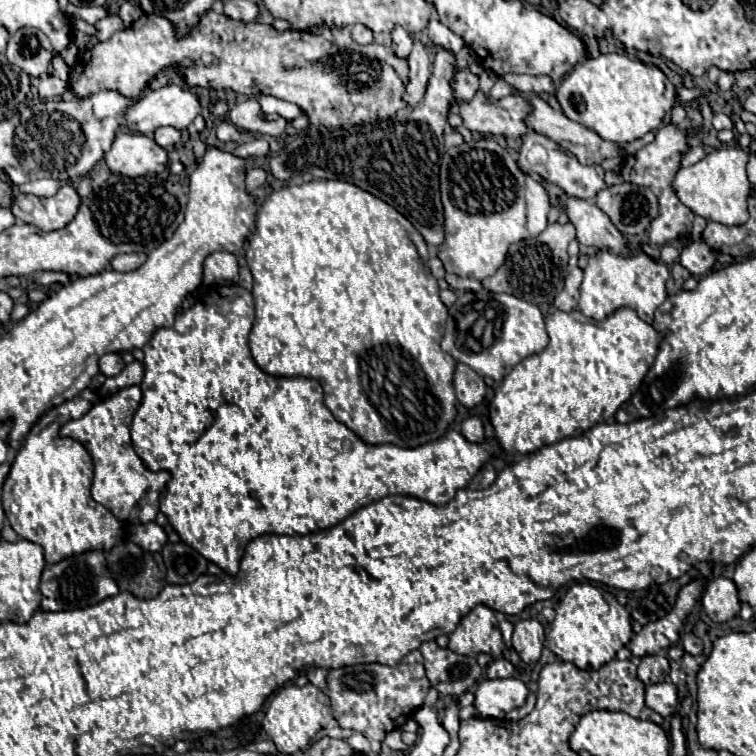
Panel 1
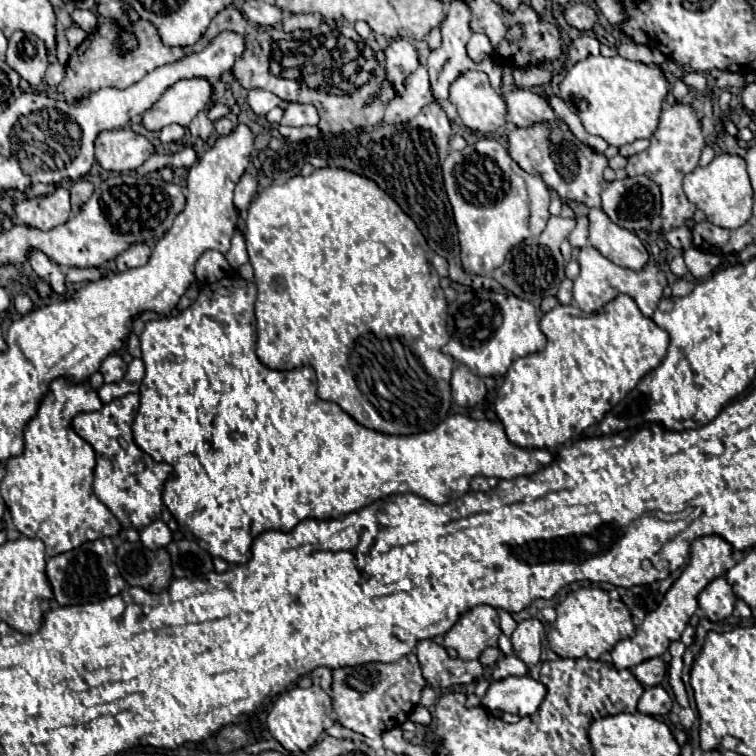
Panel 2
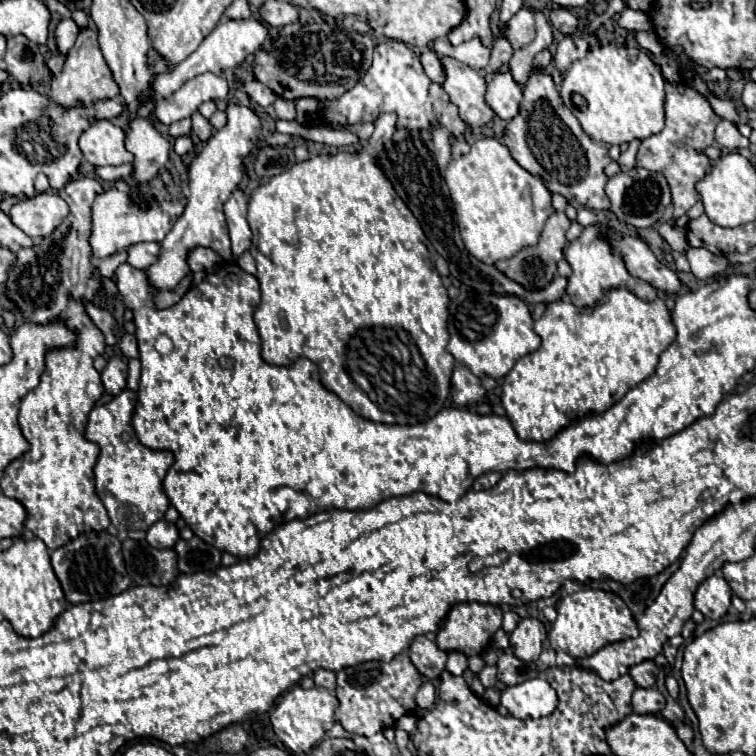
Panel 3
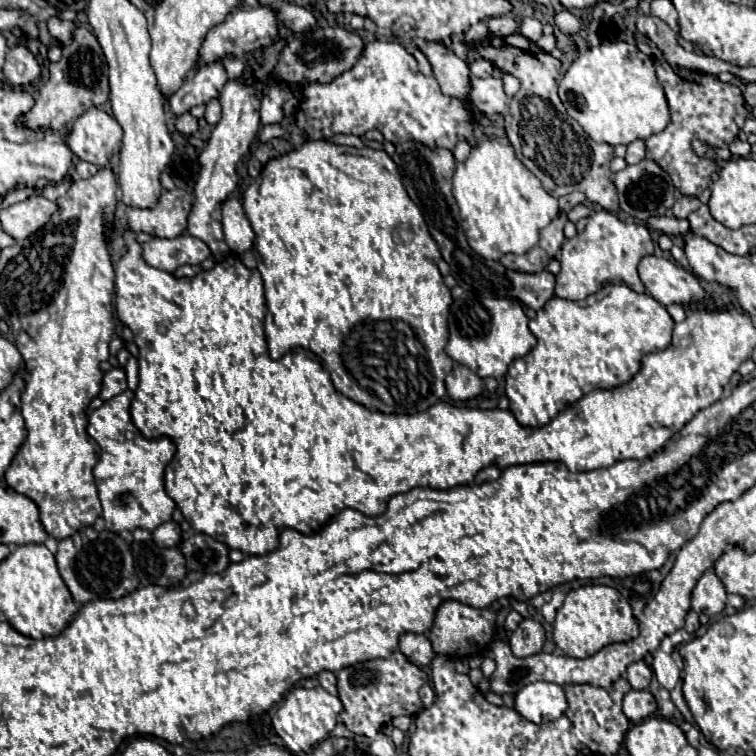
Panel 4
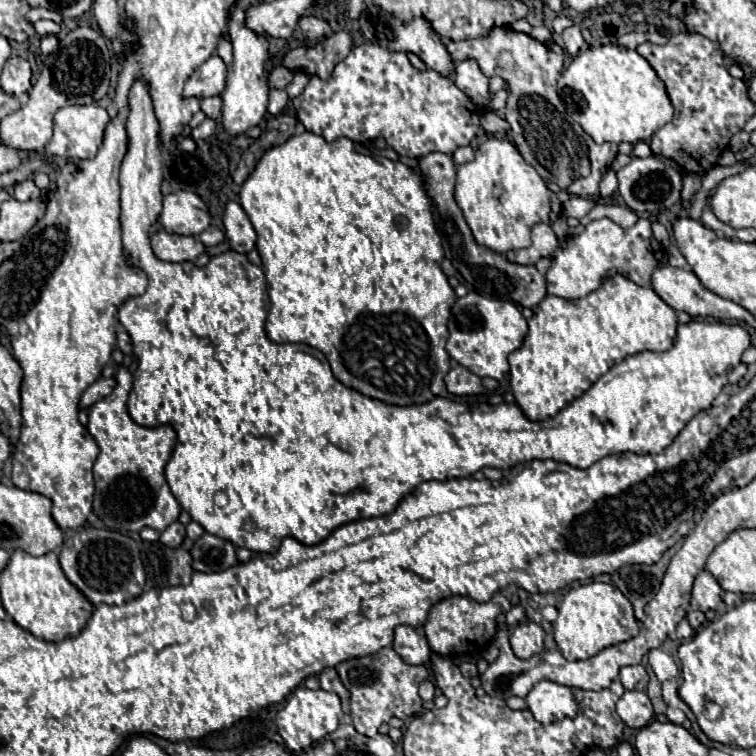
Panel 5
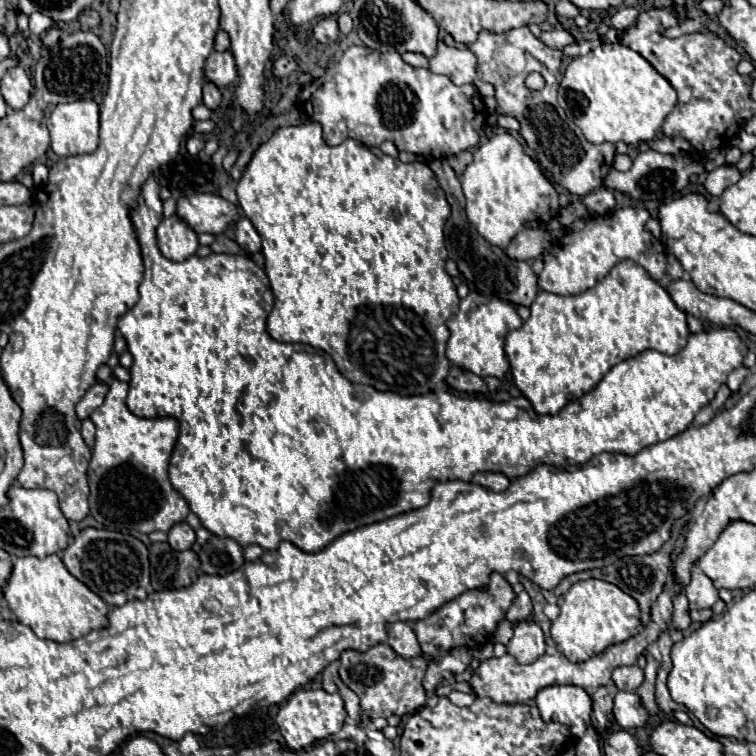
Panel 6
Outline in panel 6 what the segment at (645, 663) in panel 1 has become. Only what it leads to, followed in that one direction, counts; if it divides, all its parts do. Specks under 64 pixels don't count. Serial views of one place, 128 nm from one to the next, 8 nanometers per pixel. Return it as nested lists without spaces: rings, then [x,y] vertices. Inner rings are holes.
[[[620,666],[612,672],[612,682],[618,690],[634,692],[644,682],[644,672],[638,666]]]

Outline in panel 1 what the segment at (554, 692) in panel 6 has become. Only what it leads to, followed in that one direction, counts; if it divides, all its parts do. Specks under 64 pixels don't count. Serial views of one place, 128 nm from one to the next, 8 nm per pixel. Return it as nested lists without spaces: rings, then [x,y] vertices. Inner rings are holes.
[[[520,678],[484,680],[476,690],[476,712],[484,718],[504,718],[506,712],[524,706],[530,688]]]

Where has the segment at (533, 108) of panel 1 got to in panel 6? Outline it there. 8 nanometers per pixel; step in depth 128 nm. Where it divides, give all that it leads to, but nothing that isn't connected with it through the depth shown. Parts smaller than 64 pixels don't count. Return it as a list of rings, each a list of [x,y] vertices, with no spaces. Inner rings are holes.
[[[442,40],[436,46],[436,54],[428,60],[428,70],[434,74],[446,74],[454,84],[474,84],[476,56],[468,50],[446,46]]]

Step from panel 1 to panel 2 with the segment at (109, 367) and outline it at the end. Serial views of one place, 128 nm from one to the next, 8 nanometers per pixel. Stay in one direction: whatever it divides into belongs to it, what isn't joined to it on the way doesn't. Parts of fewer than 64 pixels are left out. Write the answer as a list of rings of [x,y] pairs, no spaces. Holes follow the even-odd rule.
[[[110,354],[102,366],[100,366],[100,372],[104,376],[104,382],[110,384],[110,382],[120,382],[126,374],[126,362],[118,356],[118,354]]]

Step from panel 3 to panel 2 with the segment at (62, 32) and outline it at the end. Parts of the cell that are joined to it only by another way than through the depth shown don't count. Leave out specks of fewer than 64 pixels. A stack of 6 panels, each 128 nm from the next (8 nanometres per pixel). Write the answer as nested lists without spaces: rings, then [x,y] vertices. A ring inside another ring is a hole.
[[[70,26],[70,28],[66,28],[66,40],[68,40],[68,44],[70,44],[72,48],[80,46],[80,44],[82,44],[82,40],[84,40],[84,36],[88,36],[88,34],[86,34],[84,30],[76,28],[76,26]]]

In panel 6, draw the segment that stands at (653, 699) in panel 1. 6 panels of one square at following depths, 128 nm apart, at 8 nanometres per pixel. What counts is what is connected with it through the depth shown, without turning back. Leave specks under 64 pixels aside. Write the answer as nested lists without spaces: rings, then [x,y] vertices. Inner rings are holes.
[[[618,692],[614,696],[614,708],[612,708],[614,720],[624,728],[638,728],[646,724],[646,710],[640,702],[640,696],[636,692]]]

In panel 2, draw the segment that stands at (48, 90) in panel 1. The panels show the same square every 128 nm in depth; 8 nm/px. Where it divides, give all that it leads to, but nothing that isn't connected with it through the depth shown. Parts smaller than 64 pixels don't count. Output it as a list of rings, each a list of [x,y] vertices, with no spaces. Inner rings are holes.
[[[56,62],[56,64],[50,64],[48,66],[48,70],[46,70],[46,82],[50,84],[50,86],[58,86],[60,82],[62,82],[62,78],[64,78],[64,66],[60,64],[60,62]]]

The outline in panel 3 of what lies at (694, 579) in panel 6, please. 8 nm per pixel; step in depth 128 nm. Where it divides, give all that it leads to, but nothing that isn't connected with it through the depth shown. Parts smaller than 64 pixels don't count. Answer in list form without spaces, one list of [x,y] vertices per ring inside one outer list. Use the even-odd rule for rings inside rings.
[[[714,574],[714,576],[708,576],[698,586],[694,594],[694,608],[700,610],[706,618],[718,620],[730,608],[730,596],[732,596],[732,590],[728,582],[722,576]]]

